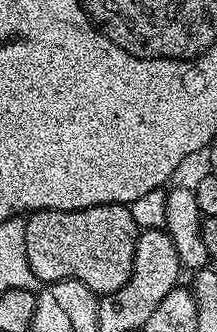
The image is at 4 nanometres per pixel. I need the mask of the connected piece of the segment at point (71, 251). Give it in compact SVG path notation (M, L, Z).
M105 204L84 210L44 210L25 217L24 246L28 266L39 281L79 280L96 294L120 290L132 274L139 227L124 204Z

